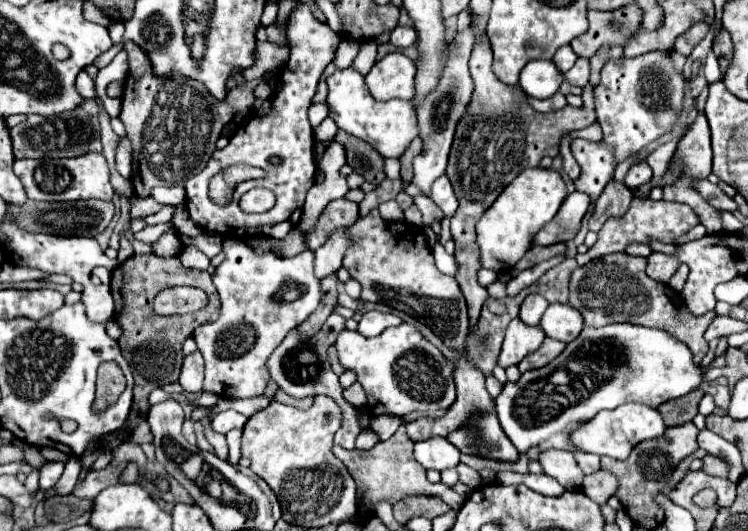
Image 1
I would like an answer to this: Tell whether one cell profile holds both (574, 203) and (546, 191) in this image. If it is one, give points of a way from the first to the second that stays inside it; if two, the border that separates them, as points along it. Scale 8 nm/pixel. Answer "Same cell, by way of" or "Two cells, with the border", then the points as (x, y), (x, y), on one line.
Two cells, with the border (532, 246), (537, 232), (555, 217), (555, 214), (557, 214), (561, 204), (568, 195)

